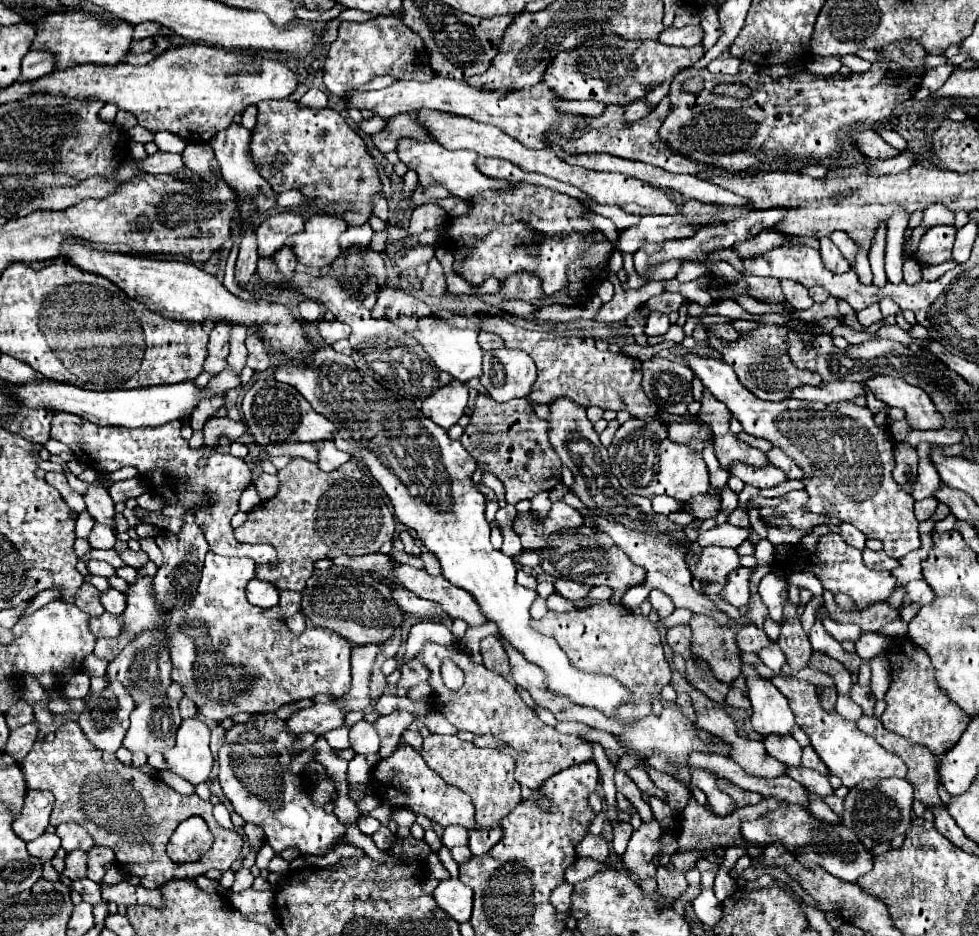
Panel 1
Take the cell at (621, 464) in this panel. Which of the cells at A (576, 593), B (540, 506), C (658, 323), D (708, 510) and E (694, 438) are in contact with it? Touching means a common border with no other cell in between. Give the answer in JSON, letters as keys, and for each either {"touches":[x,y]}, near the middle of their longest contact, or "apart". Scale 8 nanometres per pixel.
{"A":"apart","B":"apart","C":"apart","D":{"touches":[695,495]},"E":{"touches":[681,442]}}

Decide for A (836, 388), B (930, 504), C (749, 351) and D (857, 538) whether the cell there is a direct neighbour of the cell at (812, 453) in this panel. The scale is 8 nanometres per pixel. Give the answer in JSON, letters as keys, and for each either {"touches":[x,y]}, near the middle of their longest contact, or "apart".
{"A":{"touches":[818,401]},"B":{"touches":[914,512]},"C":{"touches":[747,387]},"D":{"touches":[854,528]}}

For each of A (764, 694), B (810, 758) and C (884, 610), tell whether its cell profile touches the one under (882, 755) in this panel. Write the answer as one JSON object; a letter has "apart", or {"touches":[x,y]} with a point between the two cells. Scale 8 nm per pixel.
{"A":{"touches":[785,699]},"B":{"touches":[820,758]},"C":"apart"}

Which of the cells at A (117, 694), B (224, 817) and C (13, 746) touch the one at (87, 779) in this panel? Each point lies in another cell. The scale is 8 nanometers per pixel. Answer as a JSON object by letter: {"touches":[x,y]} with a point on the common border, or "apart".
{"A":{"touches":[91,741]},"B":{"touches":[222,826]},"C":{"touches":[29,750]}}

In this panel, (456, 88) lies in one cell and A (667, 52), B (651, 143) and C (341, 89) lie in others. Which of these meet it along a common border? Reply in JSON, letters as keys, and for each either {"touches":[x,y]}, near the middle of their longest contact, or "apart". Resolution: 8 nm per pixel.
{"A":{"touches":[551,89]},"B":{"touches":[562,133]},"C":{"touches":[416,79]}}

